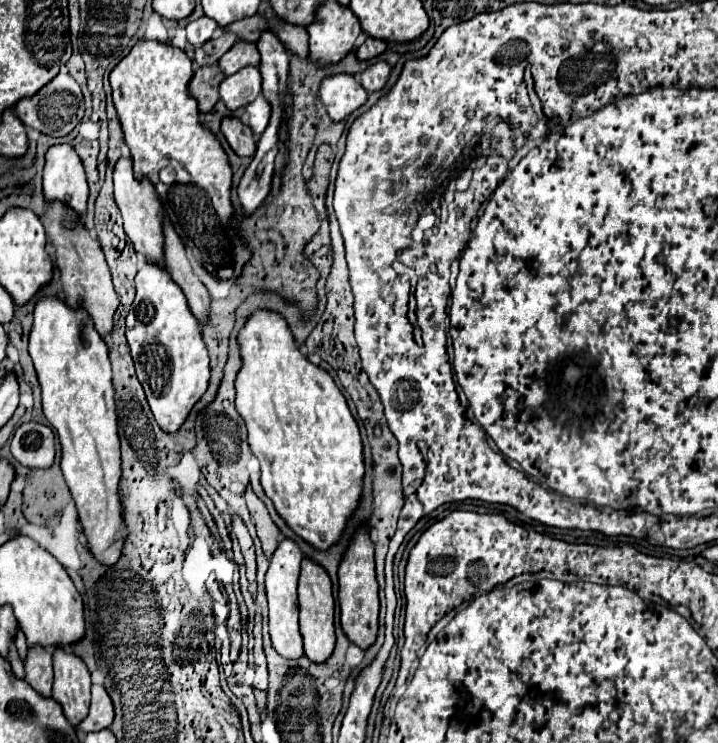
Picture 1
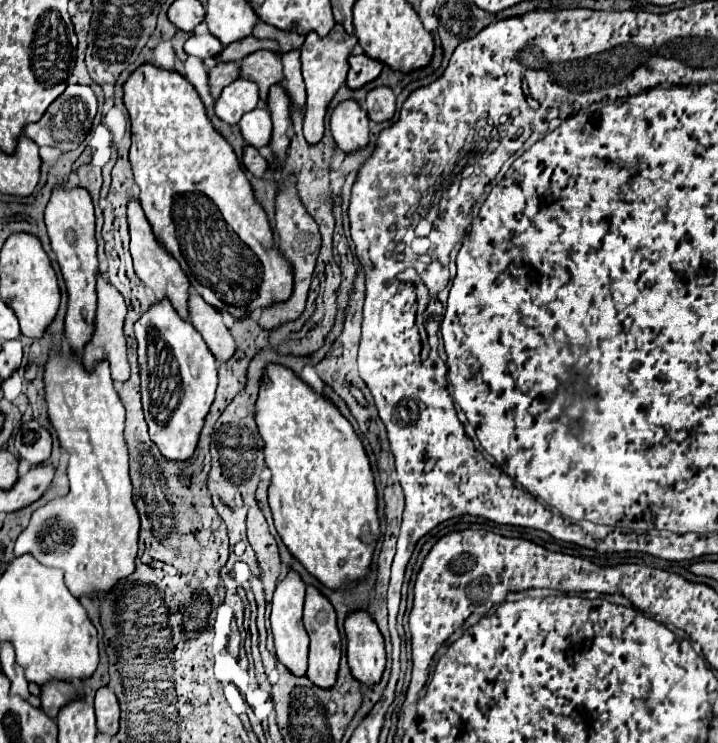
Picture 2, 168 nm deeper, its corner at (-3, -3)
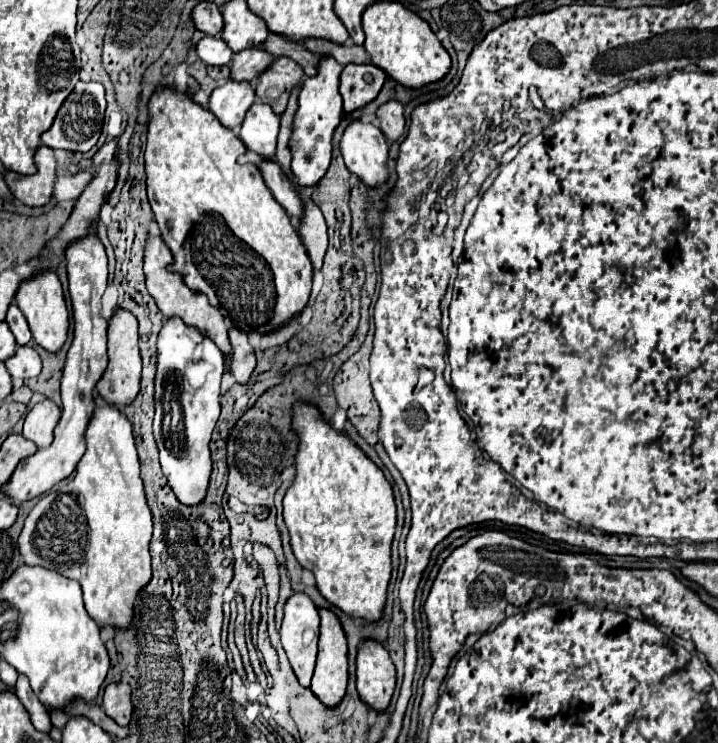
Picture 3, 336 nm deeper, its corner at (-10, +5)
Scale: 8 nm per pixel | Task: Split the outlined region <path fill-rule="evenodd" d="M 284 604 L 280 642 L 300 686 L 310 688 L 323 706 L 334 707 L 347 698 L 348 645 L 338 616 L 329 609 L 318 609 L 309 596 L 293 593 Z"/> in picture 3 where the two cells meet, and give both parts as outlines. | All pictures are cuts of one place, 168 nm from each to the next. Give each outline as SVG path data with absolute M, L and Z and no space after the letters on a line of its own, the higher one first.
M293 593L284 604L284 618L280 627L280 642L291 663L293 672L297 676L300 686L310 688L316 658L318 653L318 641L320 638L320 617L318 608L315 607L309 596L302 593Z
M318 609L318 612L320 617L320 638L310 689L317 699L319 699L319 702L323 703L323 706L334 707L335 705L339 705L344 698L347 698L345 692L348 685L347 639L335 613L329 609Z

